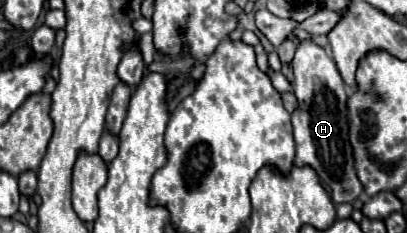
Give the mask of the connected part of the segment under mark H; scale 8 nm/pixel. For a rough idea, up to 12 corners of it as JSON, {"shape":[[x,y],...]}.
{"shape":[[299,40],[291,68],[295,164],[335,204],[363,186],[347,136],[347,92],[327,50]]}

